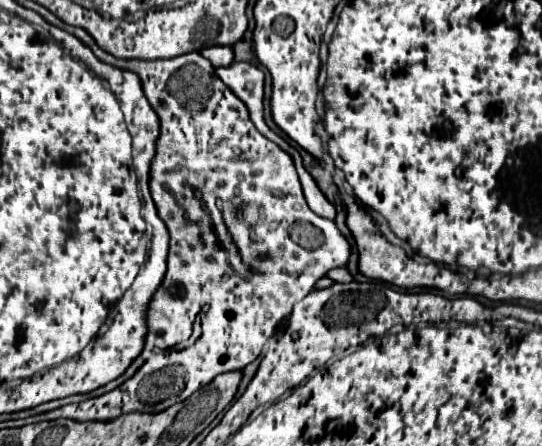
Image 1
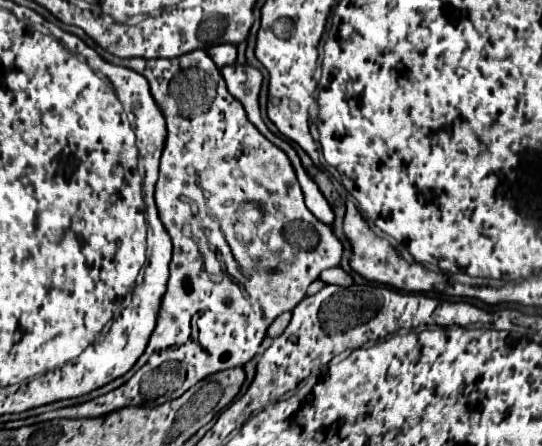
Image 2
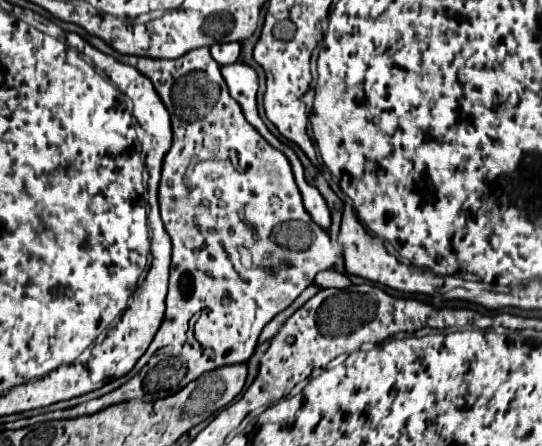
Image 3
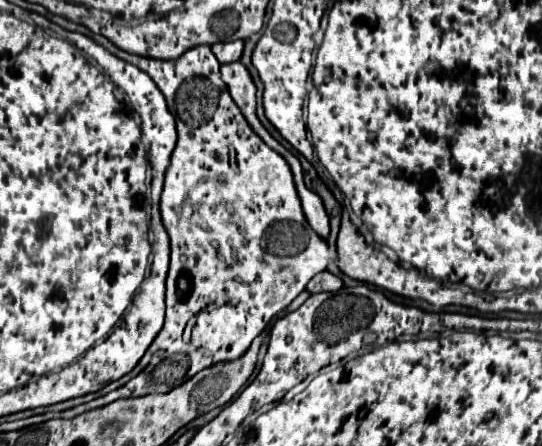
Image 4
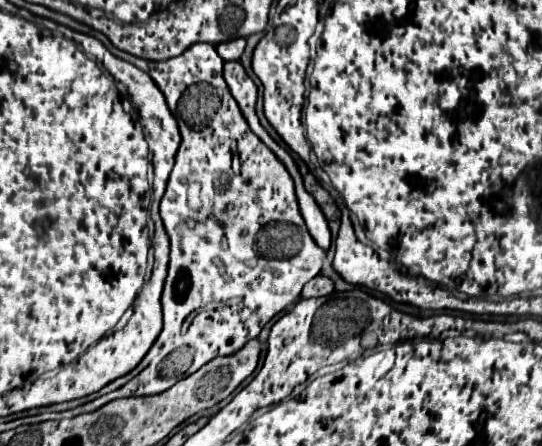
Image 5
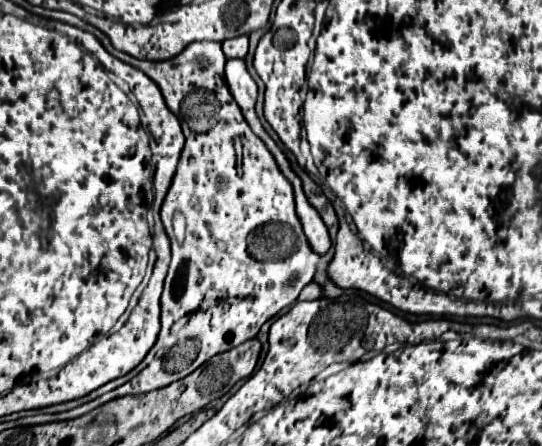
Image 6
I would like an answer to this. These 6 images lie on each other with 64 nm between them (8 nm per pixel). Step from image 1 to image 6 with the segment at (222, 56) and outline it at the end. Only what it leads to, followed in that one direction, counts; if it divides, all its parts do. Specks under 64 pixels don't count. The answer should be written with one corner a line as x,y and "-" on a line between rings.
238,36
236,40
224,40
222,50
226,58
244,58
248,54
248,36

